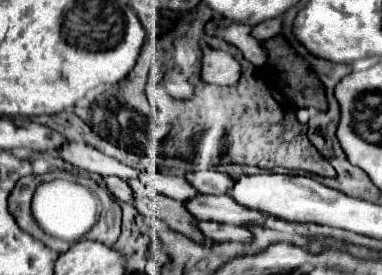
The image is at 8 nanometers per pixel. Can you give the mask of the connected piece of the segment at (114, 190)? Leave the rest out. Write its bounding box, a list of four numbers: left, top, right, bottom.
[103,177,133,203]

